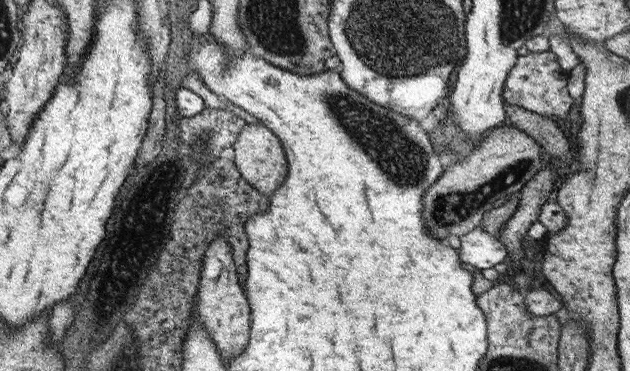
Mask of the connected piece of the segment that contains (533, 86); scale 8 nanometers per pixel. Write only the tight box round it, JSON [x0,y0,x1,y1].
[503,52,577,118]

